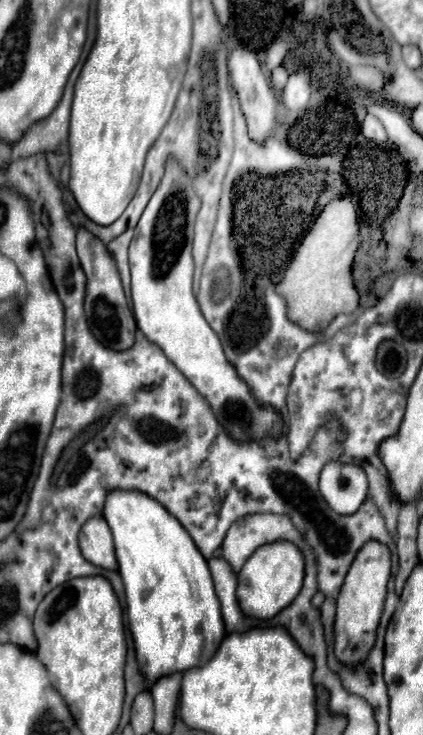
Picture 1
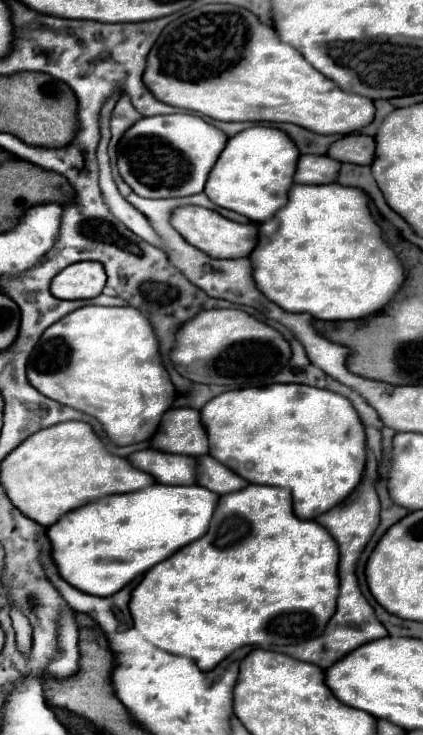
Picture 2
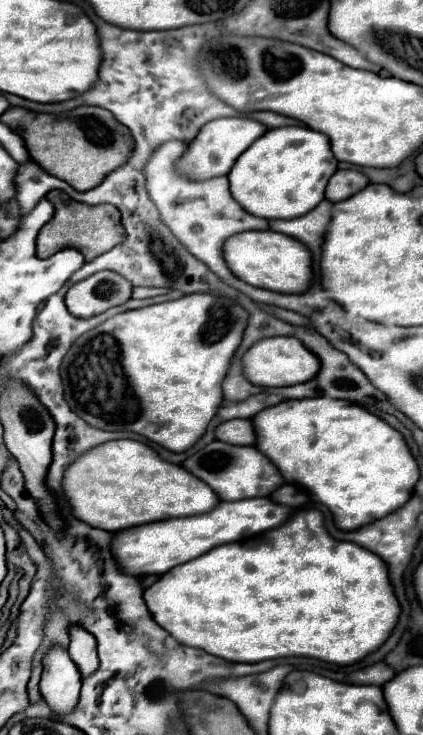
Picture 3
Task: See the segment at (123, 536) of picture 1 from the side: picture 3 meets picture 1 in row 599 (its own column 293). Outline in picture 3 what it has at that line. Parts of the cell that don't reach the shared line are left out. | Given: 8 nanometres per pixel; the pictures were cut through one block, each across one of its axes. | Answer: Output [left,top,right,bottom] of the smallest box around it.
[228,126,338,218]

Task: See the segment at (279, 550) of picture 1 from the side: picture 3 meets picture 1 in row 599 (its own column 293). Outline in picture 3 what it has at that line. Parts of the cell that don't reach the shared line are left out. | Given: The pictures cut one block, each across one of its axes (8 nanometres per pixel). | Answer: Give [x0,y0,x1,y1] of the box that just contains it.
[224,230,312,294]

